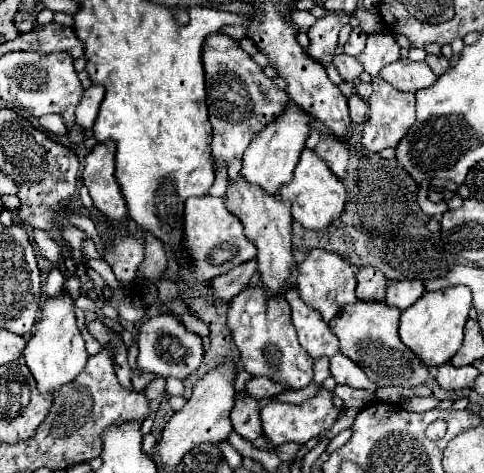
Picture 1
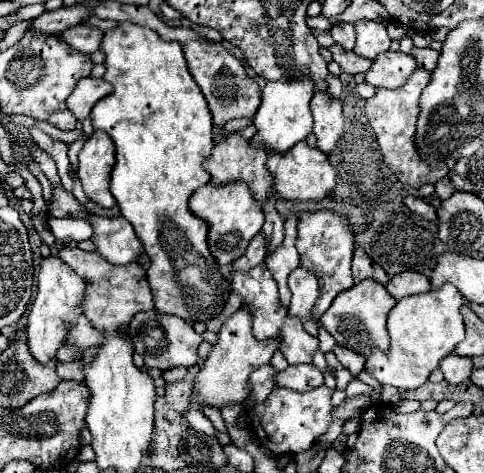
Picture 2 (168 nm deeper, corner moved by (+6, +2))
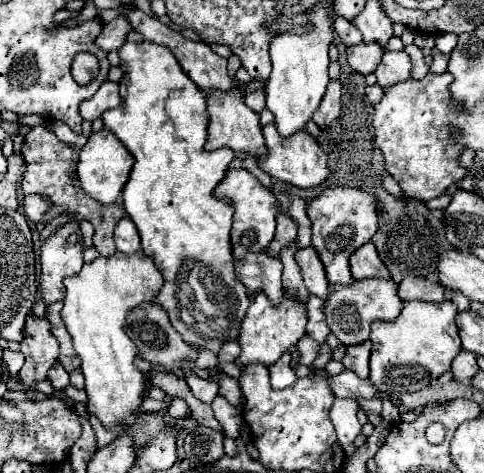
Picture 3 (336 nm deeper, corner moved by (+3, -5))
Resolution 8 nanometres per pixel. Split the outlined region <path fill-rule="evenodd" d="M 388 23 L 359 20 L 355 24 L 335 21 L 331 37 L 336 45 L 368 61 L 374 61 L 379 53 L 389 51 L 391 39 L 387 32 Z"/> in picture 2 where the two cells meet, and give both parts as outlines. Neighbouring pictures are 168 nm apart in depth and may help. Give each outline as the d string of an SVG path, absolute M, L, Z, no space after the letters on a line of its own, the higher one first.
M359 20L354 24L356 42L353 53L368 61L374 61L379 53L389 51L391 39L387 32L388 23Z
M335 21L331 28L331 37L336 45L345 51L355 48L356 34L354 24Z

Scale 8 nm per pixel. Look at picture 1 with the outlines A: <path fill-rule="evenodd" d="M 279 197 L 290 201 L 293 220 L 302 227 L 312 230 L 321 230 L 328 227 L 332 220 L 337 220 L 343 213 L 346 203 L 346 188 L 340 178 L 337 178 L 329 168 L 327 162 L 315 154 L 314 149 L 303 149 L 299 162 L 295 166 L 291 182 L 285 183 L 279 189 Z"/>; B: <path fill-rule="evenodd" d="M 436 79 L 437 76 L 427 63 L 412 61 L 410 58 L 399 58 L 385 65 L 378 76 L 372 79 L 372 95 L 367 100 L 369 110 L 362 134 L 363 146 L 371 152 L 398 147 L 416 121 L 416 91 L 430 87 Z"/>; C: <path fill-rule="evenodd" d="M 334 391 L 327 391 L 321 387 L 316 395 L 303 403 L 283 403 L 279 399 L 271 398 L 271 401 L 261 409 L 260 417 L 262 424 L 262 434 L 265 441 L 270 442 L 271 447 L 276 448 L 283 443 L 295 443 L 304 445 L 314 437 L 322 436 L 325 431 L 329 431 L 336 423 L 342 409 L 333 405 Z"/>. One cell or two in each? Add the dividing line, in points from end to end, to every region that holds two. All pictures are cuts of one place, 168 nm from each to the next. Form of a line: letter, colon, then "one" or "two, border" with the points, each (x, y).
A: one
B: two, border (377, 76), (401, 91), (415, 93)
C: one

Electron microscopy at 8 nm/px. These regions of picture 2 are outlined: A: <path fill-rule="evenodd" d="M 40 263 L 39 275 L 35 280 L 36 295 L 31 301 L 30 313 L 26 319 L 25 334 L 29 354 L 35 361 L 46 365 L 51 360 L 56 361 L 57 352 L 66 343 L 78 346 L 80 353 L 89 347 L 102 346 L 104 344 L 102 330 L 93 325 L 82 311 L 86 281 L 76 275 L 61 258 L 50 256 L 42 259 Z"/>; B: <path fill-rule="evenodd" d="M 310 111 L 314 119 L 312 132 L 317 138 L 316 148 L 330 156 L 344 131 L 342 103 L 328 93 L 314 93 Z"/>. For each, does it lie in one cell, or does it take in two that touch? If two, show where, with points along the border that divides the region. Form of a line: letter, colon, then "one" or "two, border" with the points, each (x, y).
A: two, border (82, 314), (70, 327), (65, 338), (66, 342)
B: one

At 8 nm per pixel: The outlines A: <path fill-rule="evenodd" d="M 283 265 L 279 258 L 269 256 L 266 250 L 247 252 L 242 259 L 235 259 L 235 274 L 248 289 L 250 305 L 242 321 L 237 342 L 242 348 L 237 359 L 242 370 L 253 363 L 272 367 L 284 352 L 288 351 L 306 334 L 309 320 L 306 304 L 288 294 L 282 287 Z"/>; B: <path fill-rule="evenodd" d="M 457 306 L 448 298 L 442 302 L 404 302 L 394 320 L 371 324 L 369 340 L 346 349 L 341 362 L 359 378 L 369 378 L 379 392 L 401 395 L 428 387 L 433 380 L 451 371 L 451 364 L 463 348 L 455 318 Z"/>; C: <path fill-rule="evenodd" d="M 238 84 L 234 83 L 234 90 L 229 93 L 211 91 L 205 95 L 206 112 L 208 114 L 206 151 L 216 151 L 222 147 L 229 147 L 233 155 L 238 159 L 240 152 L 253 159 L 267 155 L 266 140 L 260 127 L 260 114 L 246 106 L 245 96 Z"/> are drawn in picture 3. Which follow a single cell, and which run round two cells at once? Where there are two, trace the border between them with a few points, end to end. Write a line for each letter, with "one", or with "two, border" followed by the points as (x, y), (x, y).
A: two, border (284, 290), (278, 302), (271, 300), (261, 290), (250, 292)
B: two, border (369, 338), (371, 344), (368, 359), (369, 377)
C: one

